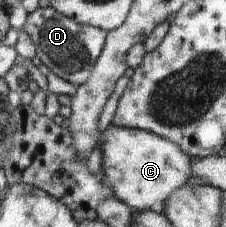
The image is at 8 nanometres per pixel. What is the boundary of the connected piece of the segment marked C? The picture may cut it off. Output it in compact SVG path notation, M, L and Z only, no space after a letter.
M109 124L101 132L102 165L100 171L107 176L113 197L121 199L131 210L153 210L163 206L169 194L191 181L191 158L177 143L161 135L139 128Z

